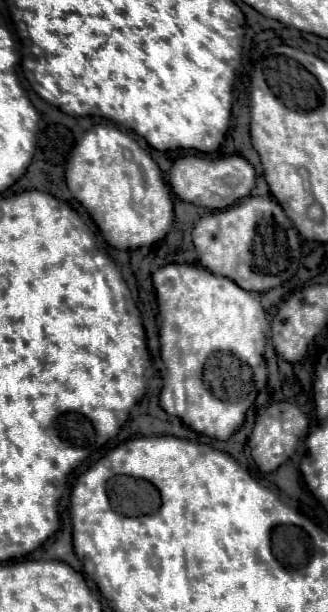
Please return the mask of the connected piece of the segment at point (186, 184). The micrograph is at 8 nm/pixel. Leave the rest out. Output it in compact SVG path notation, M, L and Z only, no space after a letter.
M225 155L217 159L181 157L173 163L169 171L169 183L173 187L173 193L183 201L189 201L207 209L225 209L251 193L251 189L255 187L255 169L241 155Z

